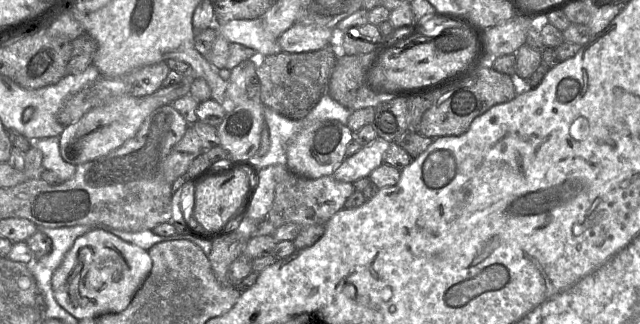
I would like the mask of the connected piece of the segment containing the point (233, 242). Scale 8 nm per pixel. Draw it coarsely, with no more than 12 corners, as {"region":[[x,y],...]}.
{"region":[[234,230],[212,243],[208,259],[217,280],[230,284],[230,265],[250,238]]}

